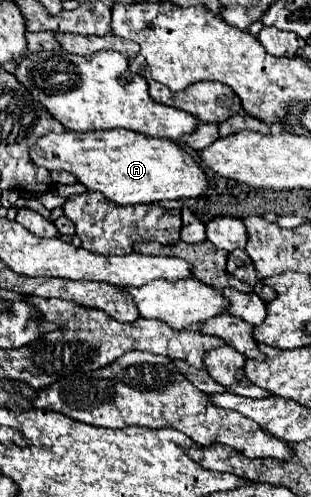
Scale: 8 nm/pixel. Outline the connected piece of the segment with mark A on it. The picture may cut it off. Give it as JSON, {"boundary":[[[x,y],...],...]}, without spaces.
{"boundary":[[[123,128],[83,134],[49,132],[31,148],[31,158],[47,170],[67,170],[75,174],[87,190],[103,192],[109,200],[121,206],[199,198],[209,190],[207,174],[179,144],[167,138],[151,138]]]}

